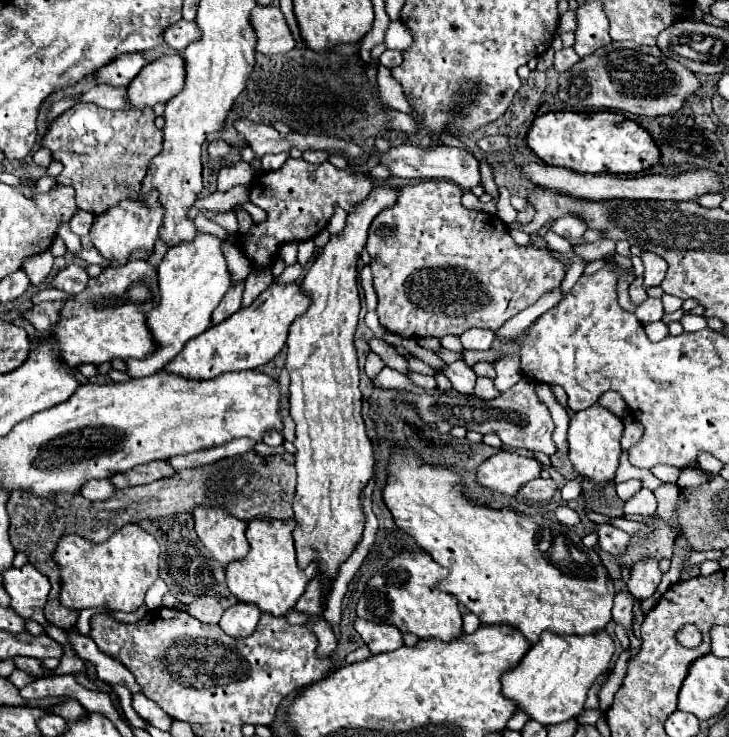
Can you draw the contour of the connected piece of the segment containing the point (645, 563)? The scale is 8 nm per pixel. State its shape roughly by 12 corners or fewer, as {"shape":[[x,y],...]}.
{"shape":[[640,560],[628,592],[644,600],[656,592],[662,572],[656,560]]}

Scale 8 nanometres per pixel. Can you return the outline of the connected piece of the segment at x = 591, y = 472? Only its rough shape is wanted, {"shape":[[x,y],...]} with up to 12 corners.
{"shape":[[600,404],[576,412],[568,456],[596,484],[618,468],[622,420]]}

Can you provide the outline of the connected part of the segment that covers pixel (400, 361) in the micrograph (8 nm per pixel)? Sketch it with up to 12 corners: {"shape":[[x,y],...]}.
{"shape":[[372,338],[368,344],[386,366],[400,374],[410,372],[404,360],[390,344]]}

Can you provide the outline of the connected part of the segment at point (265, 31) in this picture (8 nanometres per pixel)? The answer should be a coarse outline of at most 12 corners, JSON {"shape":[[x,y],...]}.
{"shape":[[256,6],[256,50],[290,52],[296,42],[276,6]]}

